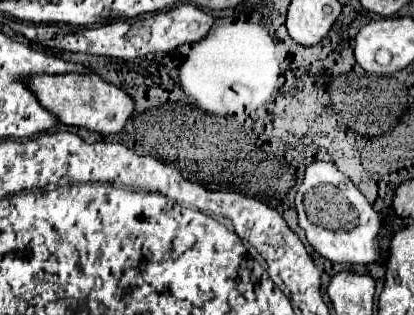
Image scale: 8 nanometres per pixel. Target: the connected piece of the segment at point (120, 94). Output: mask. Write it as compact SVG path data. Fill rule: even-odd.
M58 74L58 76L32 76L30 90L38 96L40 104L58 116L62 124L82 126L100 134L116 134L124 130L126 122L132 118L136 104L130 94L118 86L102 80L100 76L80 76L80 74Z

